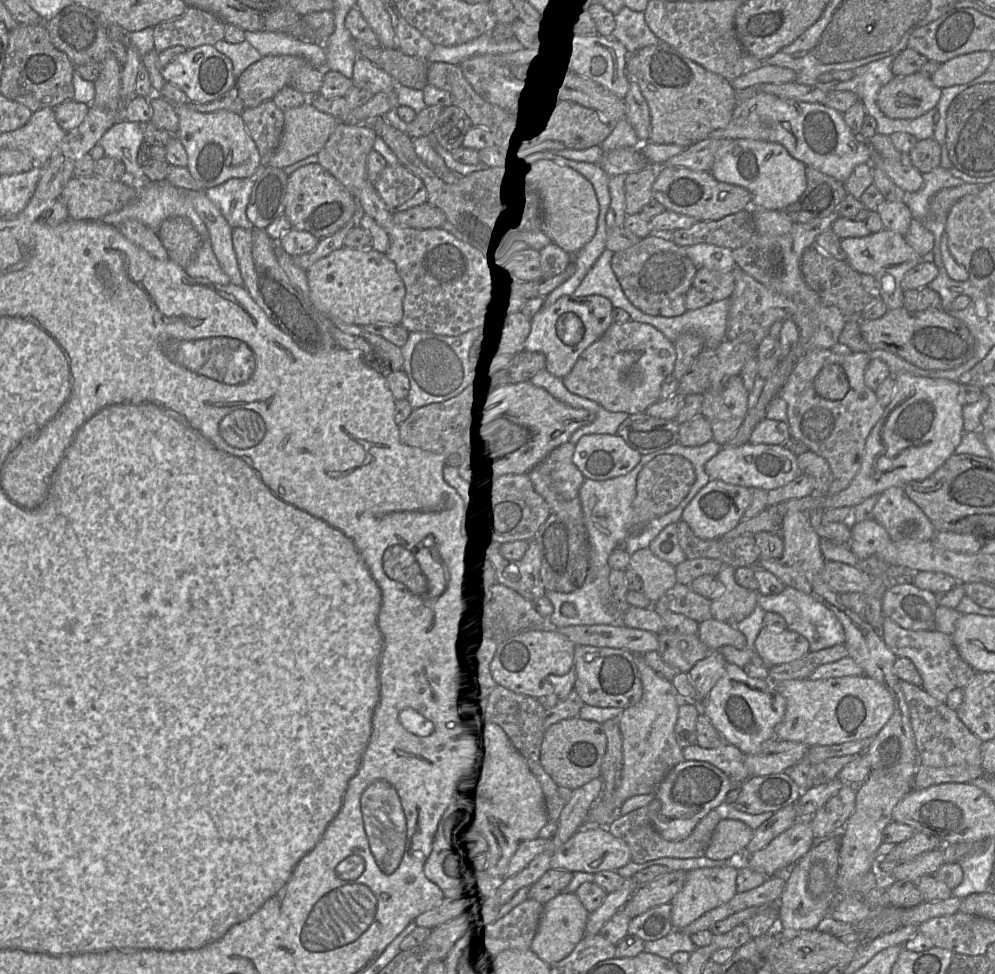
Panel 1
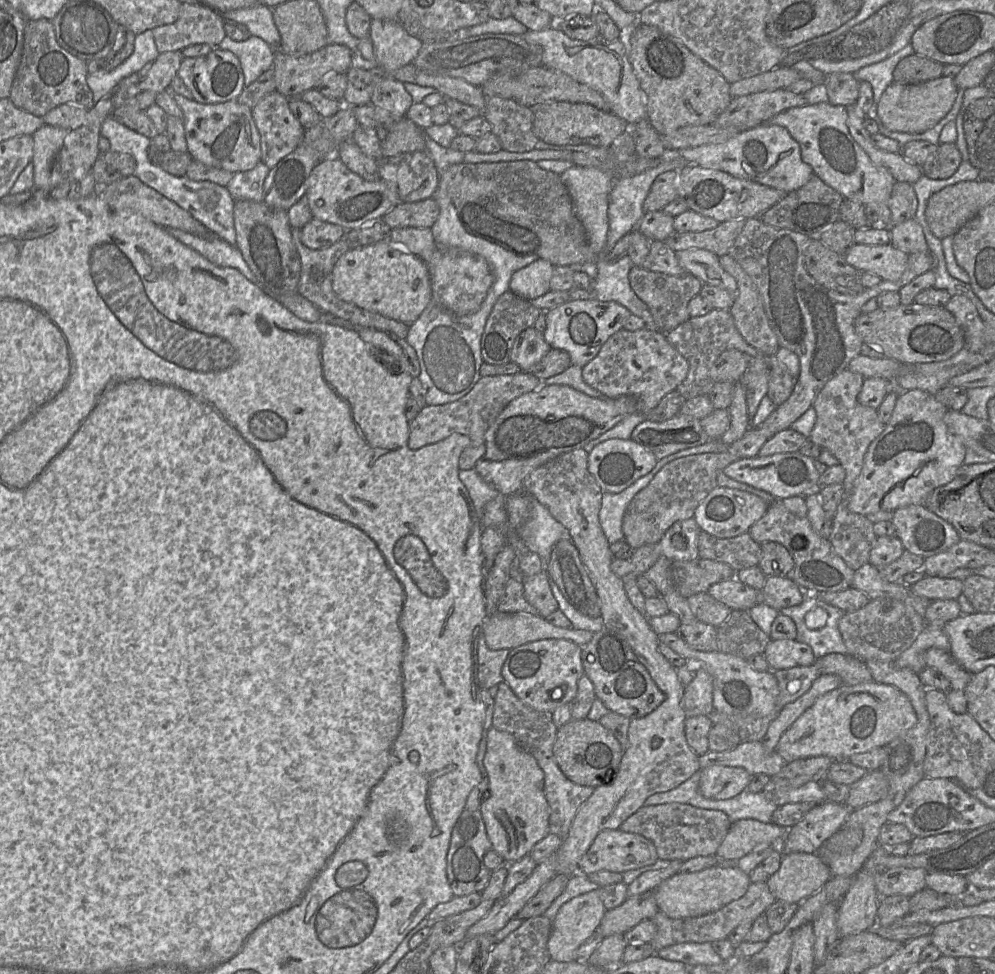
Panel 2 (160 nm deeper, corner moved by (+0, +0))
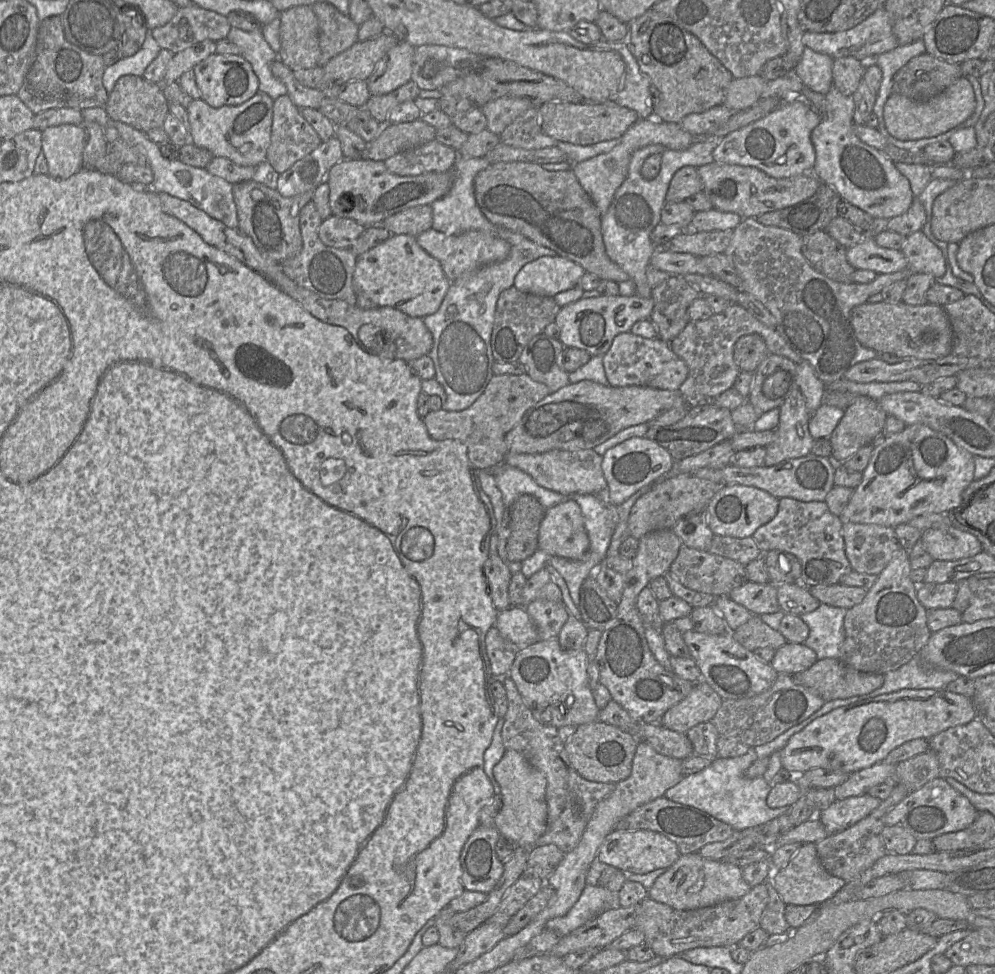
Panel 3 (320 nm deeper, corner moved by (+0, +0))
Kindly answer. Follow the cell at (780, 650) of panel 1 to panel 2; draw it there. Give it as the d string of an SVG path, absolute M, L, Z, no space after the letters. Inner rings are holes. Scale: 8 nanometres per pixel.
M771 639L763 656L771 671L810 666L816 660L812 648L797 639Z

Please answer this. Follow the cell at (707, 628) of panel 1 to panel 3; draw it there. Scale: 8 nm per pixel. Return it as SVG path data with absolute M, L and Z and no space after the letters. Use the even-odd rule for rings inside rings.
M753 614L751 618L730 632L735 641L750 651L758 648L780 648L787 643L786 638L764 623L760 616Z

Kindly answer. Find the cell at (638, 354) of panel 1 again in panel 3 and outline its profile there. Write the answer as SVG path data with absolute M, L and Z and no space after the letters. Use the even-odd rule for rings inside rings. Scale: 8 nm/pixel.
M631 332L618 334L603 355L603 365L608 385L613 387L646 386L662 390L678 390L686 380L689 369L660 338L644 338Z

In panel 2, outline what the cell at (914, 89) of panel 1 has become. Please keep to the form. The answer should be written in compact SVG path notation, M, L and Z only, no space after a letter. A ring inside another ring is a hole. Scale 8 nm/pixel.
M941 76L920 84L892 82L883 92L878 116L891 131L921 133L935 126L952 108L958 94L953 78Z

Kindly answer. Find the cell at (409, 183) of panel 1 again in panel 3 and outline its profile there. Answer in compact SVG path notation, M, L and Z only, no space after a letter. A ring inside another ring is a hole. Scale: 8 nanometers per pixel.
M434 139L419 147L399 152L386 159L384 164L391 173L399 176L447 172L452 170L459 152Z

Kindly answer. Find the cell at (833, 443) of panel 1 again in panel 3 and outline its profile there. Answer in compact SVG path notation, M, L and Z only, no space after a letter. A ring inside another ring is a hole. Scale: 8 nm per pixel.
M844 523L842 536L852 570L879 575L902 546L894 528L877 524Z

